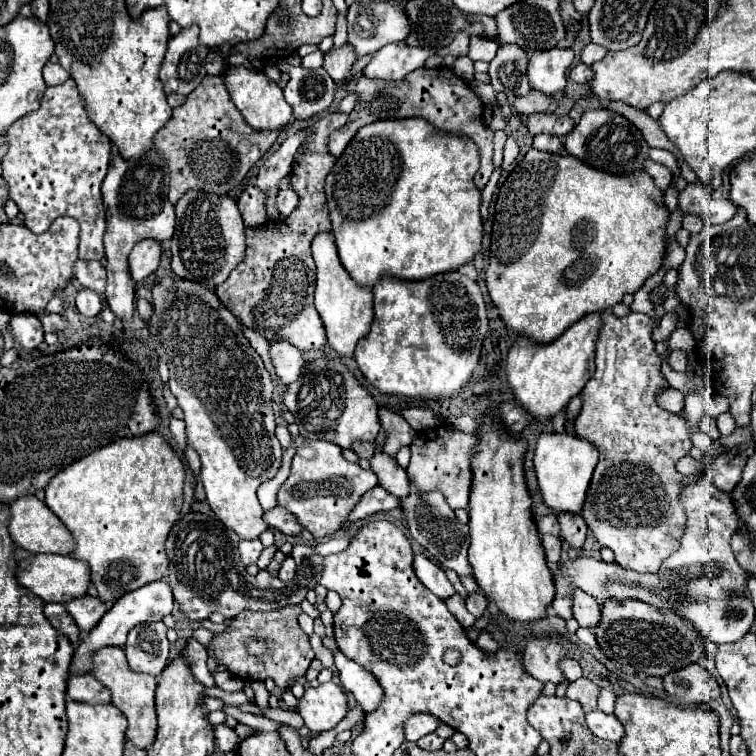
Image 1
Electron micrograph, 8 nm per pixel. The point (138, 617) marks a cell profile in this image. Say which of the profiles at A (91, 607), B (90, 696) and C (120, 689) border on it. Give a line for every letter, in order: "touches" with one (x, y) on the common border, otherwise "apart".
A: touches (99, 620)
B: touches (79, 673)
C: touches (98, 649)

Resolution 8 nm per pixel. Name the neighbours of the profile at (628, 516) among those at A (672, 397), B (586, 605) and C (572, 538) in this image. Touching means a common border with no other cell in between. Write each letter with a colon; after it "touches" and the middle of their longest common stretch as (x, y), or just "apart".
A: touches (664, 407)
B: apart
C: touches (584, 520)

